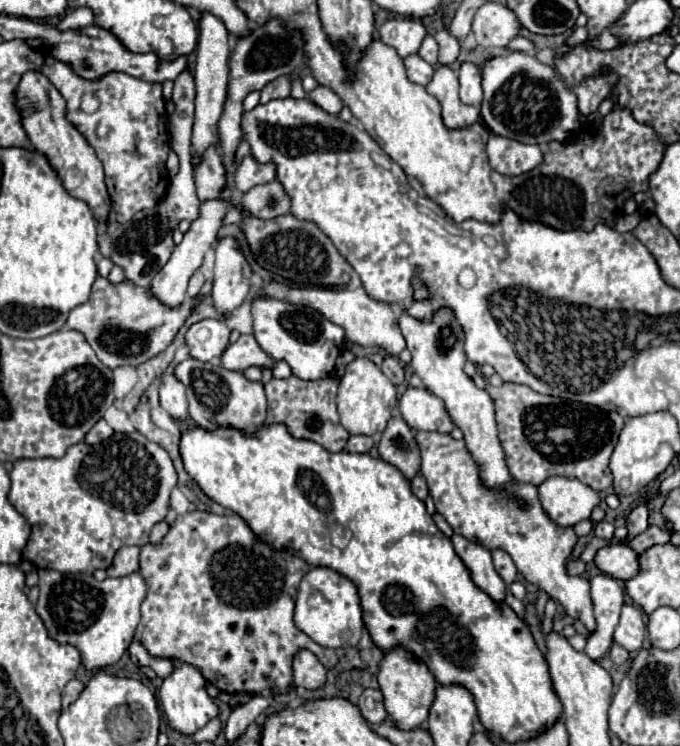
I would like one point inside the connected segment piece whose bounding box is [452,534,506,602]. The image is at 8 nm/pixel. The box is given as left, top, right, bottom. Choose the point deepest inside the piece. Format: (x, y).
(477, 558)

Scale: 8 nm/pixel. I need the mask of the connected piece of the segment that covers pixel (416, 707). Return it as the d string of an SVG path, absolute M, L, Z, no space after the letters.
M396 646L390 652L386 652L384 660L380 662L378 684L384 694L388 718L400 730L416 730L428 720L428 710L434 702L434 692L436 692L436 678L432 676L432 672L426 668L424 662L414 658L402 646Z

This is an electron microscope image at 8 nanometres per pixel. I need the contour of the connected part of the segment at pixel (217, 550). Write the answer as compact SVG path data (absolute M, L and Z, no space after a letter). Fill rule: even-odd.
M202 510L182 514L174 520L160 544L146 544L140 552L140 572L148 584L148 596L142 604L142 620L134 640L154 658L180 660L196 666L220 692L262 696L286 692L292 686L292 656L300 648L312 650L326 668L334 668L338 662L334 650L316 644L292 620L296 590L308 570L310 566L302 558L278 552L260 542L238 514L218 516Z

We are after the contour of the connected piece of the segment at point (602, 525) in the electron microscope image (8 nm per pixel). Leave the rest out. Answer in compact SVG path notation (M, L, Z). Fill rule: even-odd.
M602 520L602 522L598 522L596 526L594 526L594 532L592 532L596 538L606 538L606 540L610 540L612 538L612 534L614 534L614 526L610 524L610 522L606 522L606 520Z

